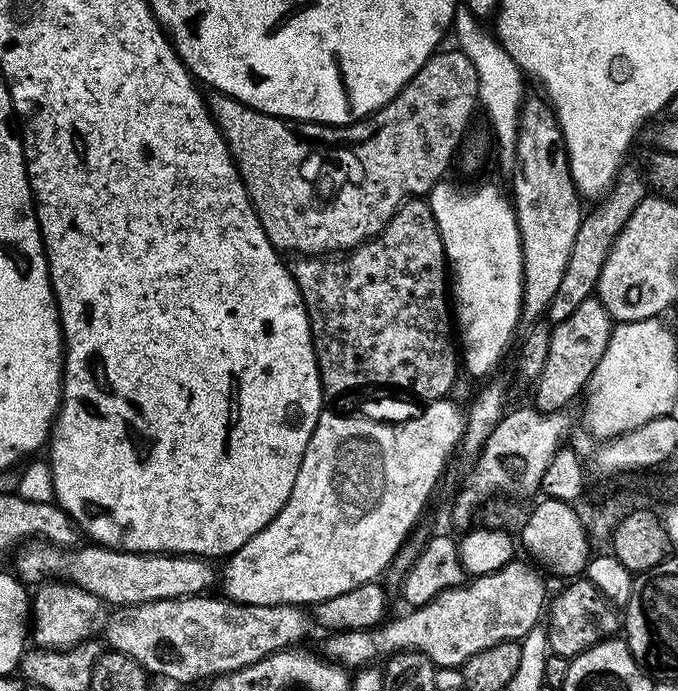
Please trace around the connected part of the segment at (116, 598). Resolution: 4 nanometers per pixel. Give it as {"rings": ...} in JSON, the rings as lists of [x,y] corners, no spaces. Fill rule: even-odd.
{"rings":[[[34,540],[25,543],[15,553],[15,575],[25,585],[36,586],[49,578],[63,578],[73,584],[77,584],[82,590],[100,597],[110,606],[127,606],[129,604],[145,604],[146,602],[158,602],[170,598],[182,598],[183,596],[199,596],[207,593],[212,583],[217,583],[218,572],[212,569],[213,561],[203,556],[178,556],[167,552],[123,552],[117,548],[105,548],[103,546],[76,546],[71,550],[59,548],[56,544],[45,544],[42,540]]]}

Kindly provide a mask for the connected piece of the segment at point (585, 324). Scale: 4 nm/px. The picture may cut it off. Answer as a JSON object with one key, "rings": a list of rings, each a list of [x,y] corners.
{"rings":[[[595,295],[586,298],[586,302],[582,302],[582,306],[574,310],[574,314],[570,314],[570,318],[552,324],[546,366],[534,385],[535,407],[541,412],[559,412],[567,409],[567,404],[587,389],[588,380],[594,374],[598,362],[602,362],[602,354],[606,354],[613,327],[612,316]]]}

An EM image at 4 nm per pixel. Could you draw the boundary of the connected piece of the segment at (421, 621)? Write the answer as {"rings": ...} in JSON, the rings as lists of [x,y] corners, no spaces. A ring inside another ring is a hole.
{"rings":[[[513,560],[494,574],[469,579],[458,588],[451,588],[438,594],[426,606],[405,611],[405,616],[400,616],[397,620],[387,619],[379,628],[370,628],[366,632],[331,633],[327,637],[329,640],[324,644],[323,655],[345,669],[359,670],[369,662],[376,662],[379,656],[389,658],[398,652],[420,652],[428,656],[437,669],[459,669],[474,654],[498,642],[519,641],[532,627],[539,625],[546,608],[548,593],[546,594],[544,580],[540,576],[541,571],[535,565],[528,564]]]}

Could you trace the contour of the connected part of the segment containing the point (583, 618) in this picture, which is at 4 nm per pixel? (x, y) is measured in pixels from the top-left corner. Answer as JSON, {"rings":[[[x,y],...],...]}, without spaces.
{"rings":[[[576,578],[564,584],[565,588],[551,597],[546,608],[548,647],[551,655],[569,658],[590,650],[604,640],[611,640],[621,631],[622,616],[617,605],[612,604],[586,578]]]}

